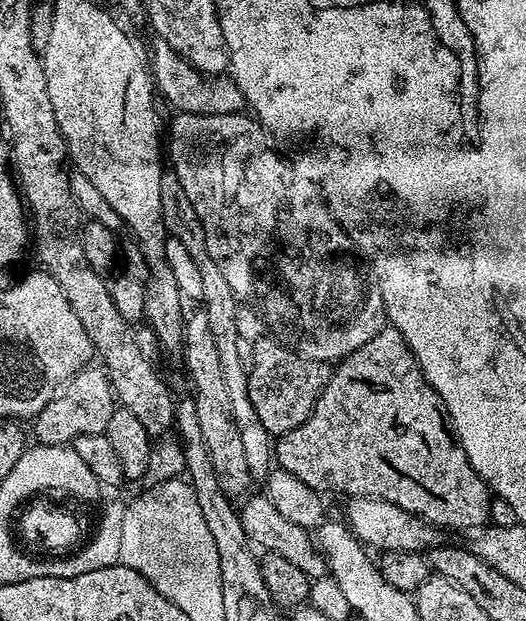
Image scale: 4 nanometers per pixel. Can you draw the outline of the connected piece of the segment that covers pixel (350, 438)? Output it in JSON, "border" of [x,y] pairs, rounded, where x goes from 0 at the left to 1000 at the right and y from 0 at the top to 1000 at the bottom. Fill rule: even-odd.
{"border":[[[740,523],[728,527],[722,536],[715,536],[715,543],[707,543],[707,549],[684,556],[684,562],[677,562],[667,572],[660,572],[656,578],[635,591],[635,605],[624,614],[618,630],[606,639],[605,651],[597,655],[595,668],[589,670],[586,678],[578,678],[578,684],[527,702],[517,726],[525,734],[527,750],[534,757],[570,768],[570,775],[578,775],[578,781],[586,781],[595,791],[606,794],[652,791],[652,799],[658,800],[698,797],[709,804],[745,807],[745,813],[760,813],[760,820],[768,820],[785,829],[797,829],[812,842],[821,842],[835,852],[865,849],[871,855],[886,855],[884,858],[899,857],[918,847],[932,834],[932,805],[935,802],[932,786],[905,762],[897,742],[890,742],[882,723],[871,713],[861,692],[852,686],[852,670],[842,657],[840,643],[829,633],[829,626],[821,626],[821,620],[810,612],[795,586],[795,578],[776,556],[776,549],[768,546],[751,527]]]}

